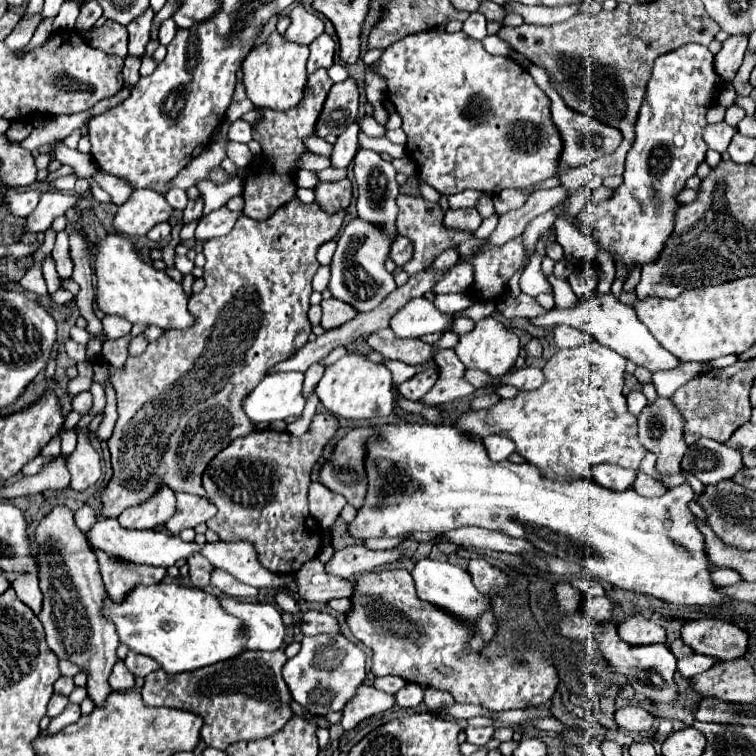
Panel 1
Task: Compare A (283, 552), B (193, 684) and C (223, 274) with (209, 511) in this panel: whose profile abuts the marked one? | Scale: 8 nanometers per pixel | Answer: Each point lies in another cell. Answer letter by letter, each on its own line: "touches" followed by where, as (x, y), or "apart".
A: touches (214, 506)
B: apart
C: touches (191, 494)

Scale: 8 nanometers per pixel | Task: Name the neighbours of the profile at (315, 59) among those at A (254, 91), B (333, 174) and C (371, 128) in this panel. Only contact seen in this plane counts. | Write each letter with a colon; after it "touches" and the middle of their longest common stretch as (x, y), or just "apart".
A: touches (307, 60)
B: apart
C: apart

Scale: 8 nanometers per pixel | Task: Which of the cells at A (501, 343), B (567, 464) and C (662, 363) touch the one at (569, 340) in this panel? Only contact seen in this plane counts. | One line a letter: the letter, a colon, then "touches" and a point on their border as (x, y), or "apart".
A: apart
B: touches (584, 343)
C: touches (576, 328)

